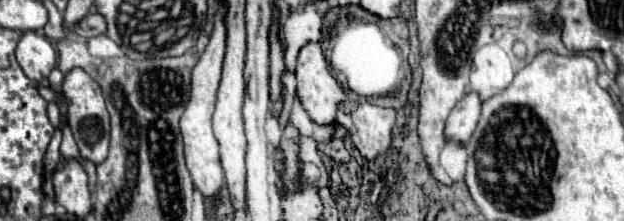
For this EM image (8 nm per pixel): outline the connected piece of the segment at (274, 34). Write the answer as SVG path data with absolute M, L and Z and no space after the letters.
M273 20L271 26L271 98L273 98L273 110L275 116L279 116L283 100L281 100L281 76L285 74L285 60L283 60L283 44L279 40L279 24L277 20Z

